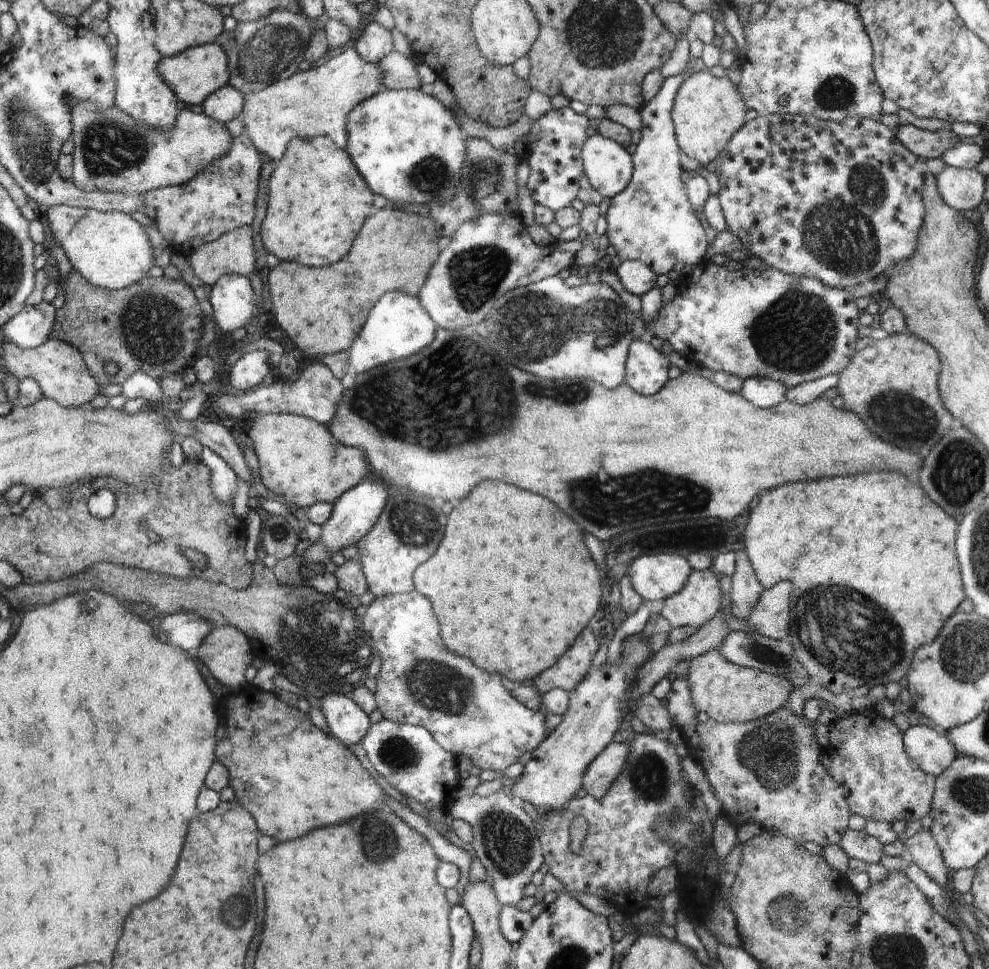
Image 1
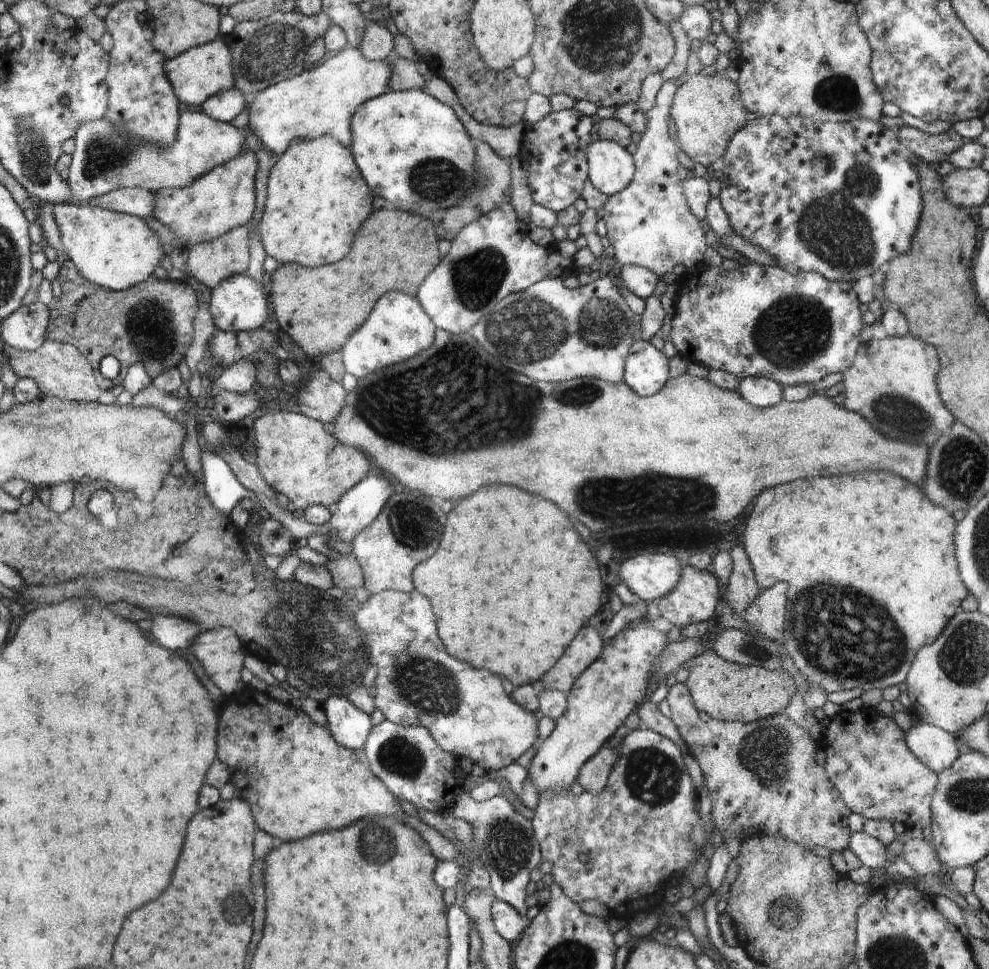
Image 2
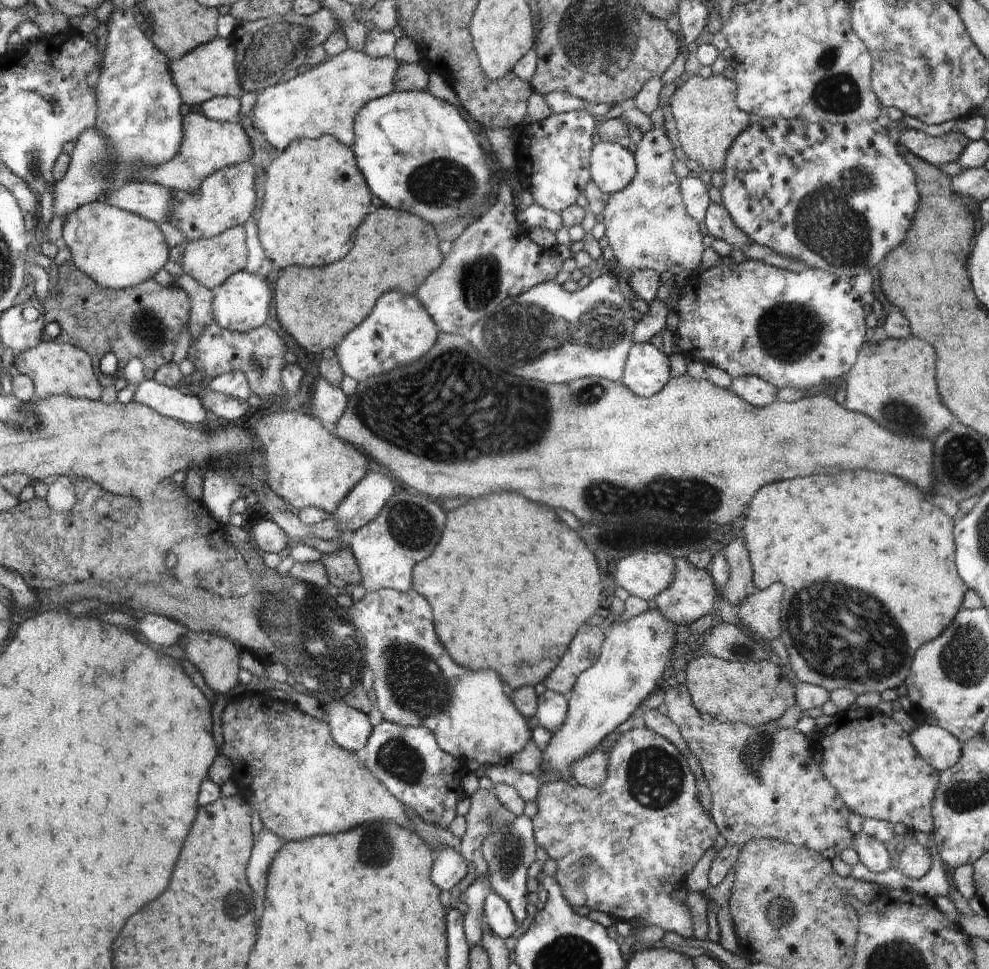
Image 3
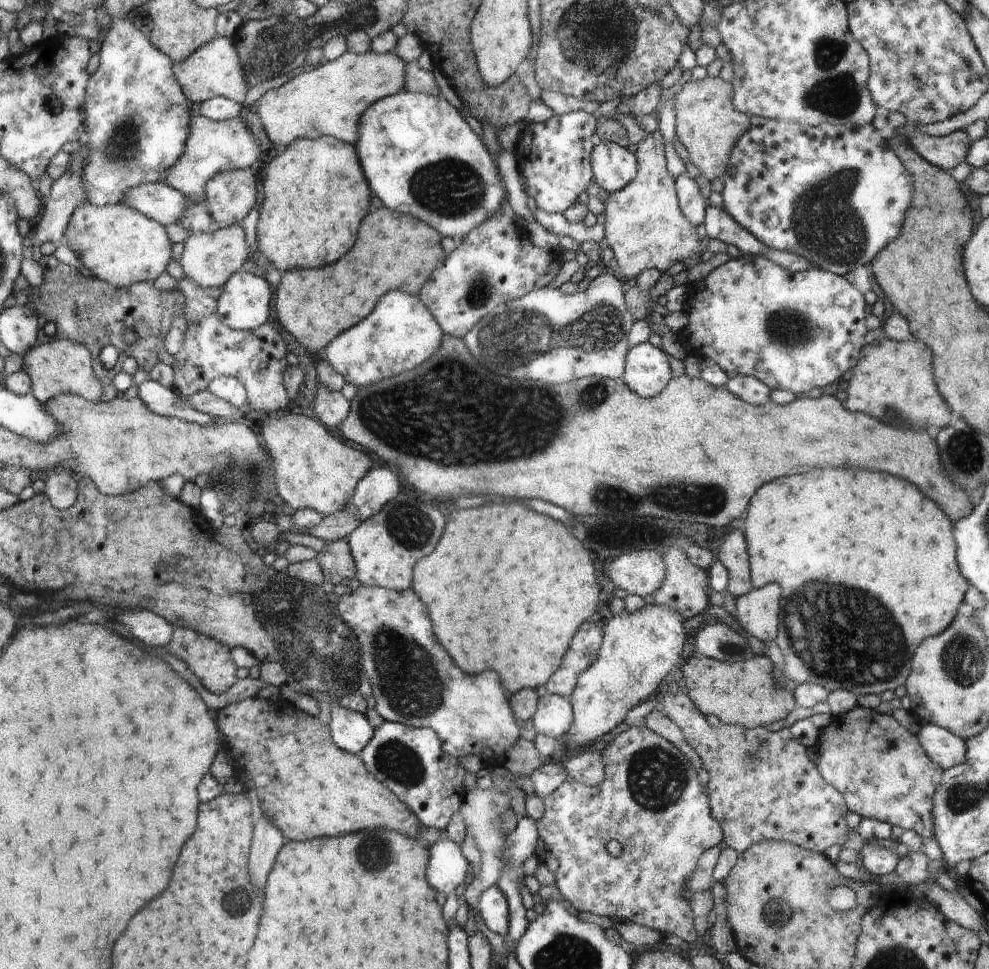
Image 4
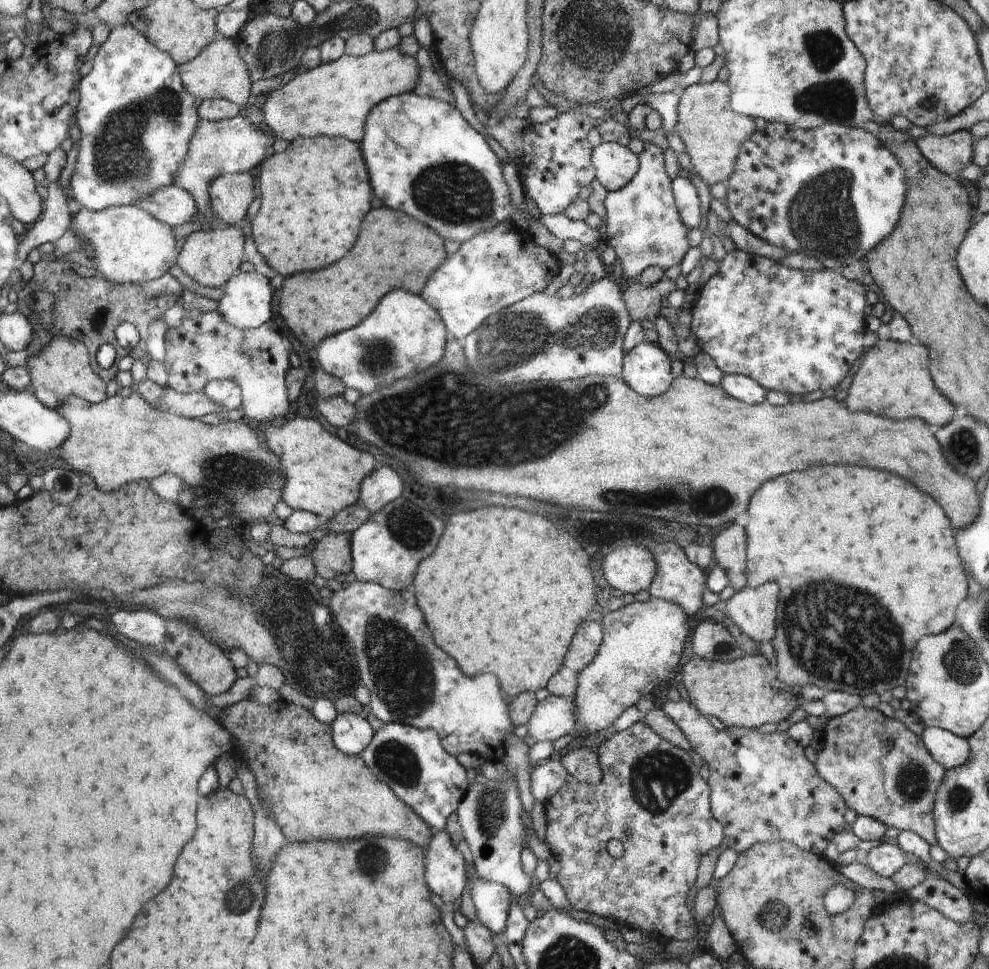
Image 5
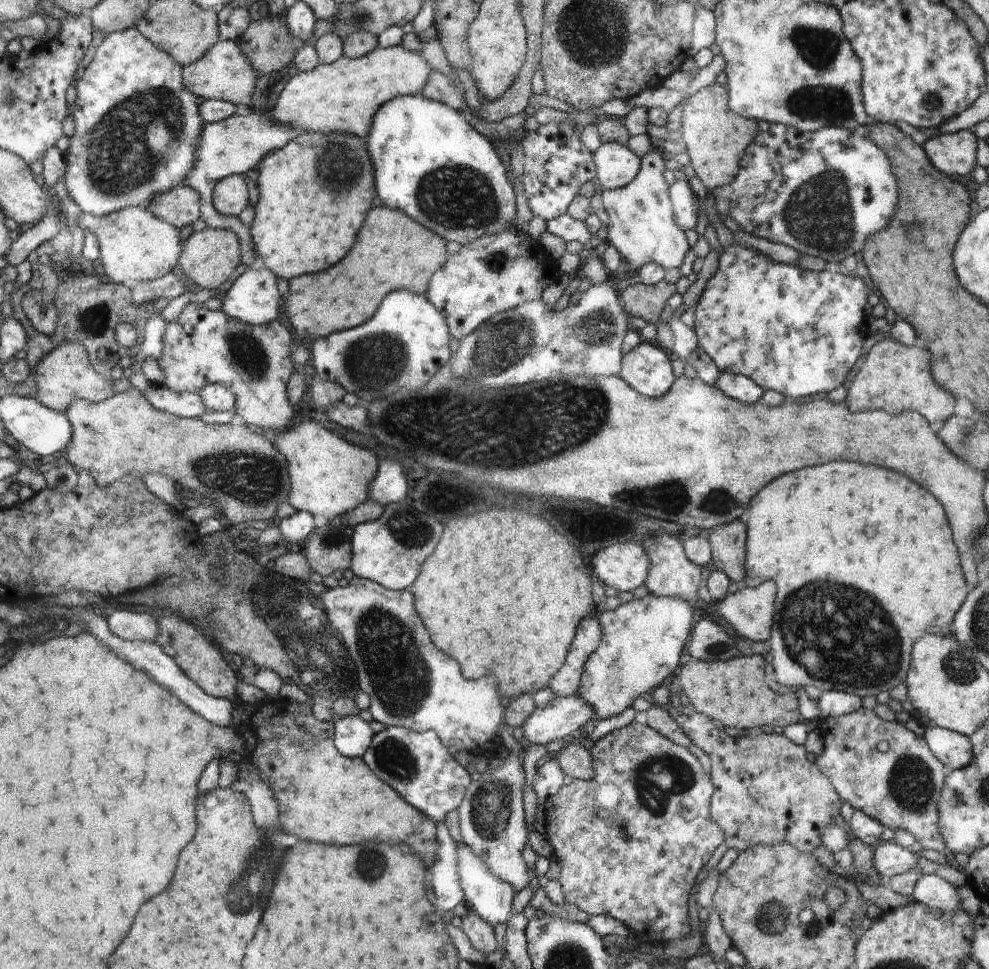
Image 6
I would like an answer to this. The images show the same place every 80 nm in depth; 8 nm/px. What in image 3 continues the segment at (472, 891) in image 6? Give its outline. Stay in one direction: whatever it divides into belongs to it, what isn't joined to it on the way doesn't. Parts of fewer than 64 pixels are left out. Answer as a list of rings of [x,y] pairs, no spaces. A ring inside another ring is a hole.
[[[487,891],[483,911],[486,917],[485,924],[495,935],[505,939],[516,932],[518,924],[513,909],[498,893]]]

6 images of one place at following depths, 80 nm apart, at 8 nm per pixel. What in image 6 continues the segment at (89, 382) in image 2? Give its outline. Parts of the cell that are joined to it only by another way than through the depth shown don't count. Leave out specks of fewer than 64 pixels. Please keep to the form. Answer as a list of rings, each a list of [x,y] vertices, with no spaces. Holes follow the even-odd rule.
[[[64,342],[60,347],[54,349],[41,362],[37,364],[37,389],[39,396],[36,398],[42,405],[57,412],[64,413],[72,406],[75,399],[86,399],[91,402],[101,402],[109,399],[112,395],[112,380],[105,378],[102,374],[96,372],[90,363],[86,348],[78,342]]]

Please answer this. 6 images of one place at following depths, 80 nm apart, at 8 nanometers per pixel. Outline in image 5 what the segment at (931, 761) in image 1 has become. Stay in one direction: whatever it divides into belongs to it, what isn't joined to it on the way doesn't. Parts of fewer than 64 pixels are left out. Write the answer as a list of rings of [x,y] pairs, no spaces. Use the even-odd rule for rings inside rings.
[[[926,727],[920,738],[930,755],[946,771],[966,764],[970,758],[968,738],[939,727]]]

